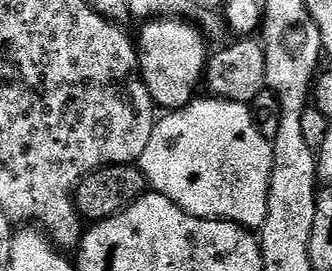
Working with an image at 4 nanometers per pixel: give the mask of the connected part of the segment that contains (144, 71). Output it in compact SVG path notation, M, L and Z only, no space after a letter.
M157 17L141 27L144 28L140 31L140 39L138 35L140 76L152 102L160 109L179 109L191 103L197 94L196 86L201 86L204 65L210 54L209 48L204 48L206 39L201 28L191 27L180 17Z

